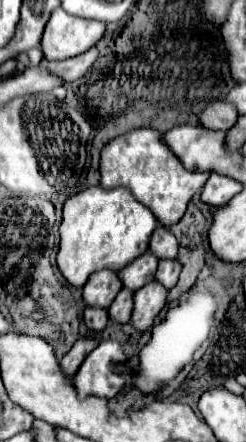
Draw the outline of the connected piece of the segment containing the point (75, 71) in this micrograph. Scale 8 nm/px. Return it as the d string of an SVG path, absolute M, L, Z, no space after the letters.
M91 48L75 58L67 58L67 60L59 60L59 62L43 62L43 66L51 74L59 76L63 82L73 82L89 70L89 66L95 62L95 58L97 58L97 48Z

